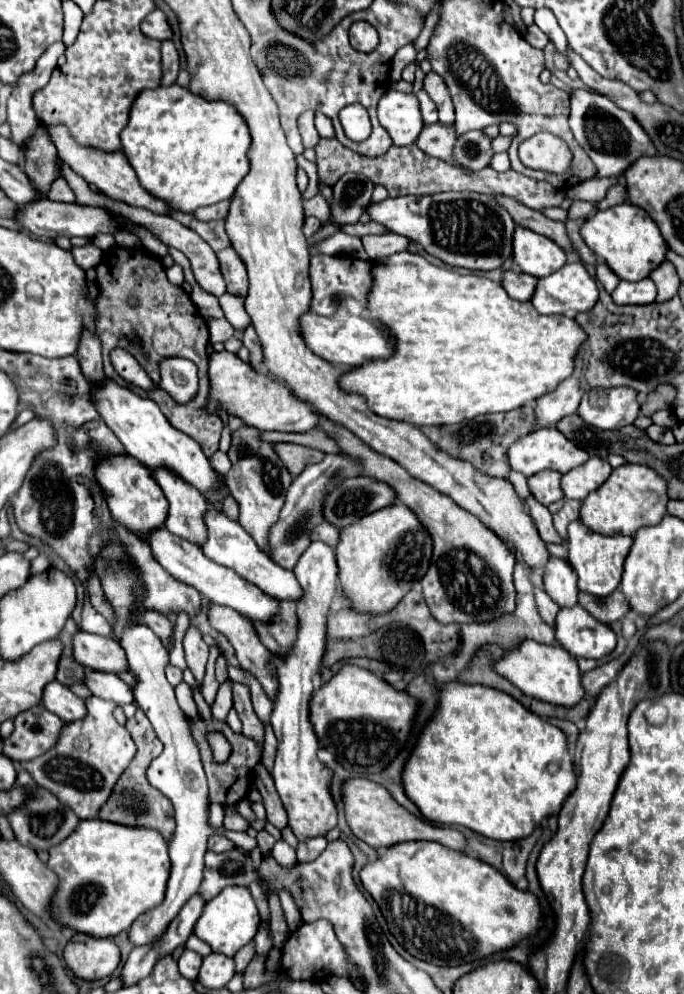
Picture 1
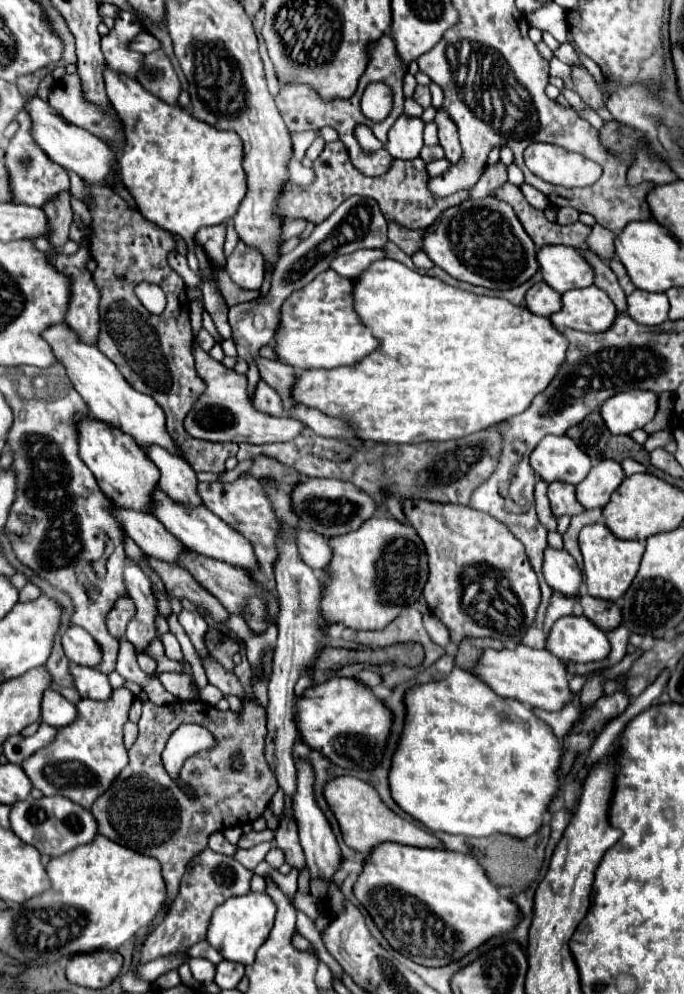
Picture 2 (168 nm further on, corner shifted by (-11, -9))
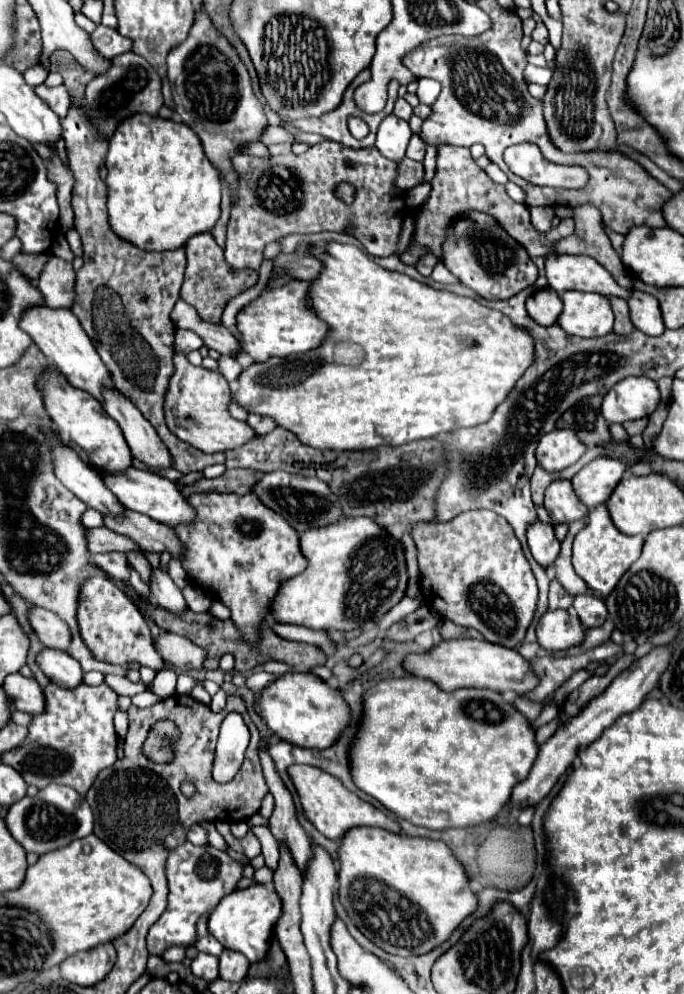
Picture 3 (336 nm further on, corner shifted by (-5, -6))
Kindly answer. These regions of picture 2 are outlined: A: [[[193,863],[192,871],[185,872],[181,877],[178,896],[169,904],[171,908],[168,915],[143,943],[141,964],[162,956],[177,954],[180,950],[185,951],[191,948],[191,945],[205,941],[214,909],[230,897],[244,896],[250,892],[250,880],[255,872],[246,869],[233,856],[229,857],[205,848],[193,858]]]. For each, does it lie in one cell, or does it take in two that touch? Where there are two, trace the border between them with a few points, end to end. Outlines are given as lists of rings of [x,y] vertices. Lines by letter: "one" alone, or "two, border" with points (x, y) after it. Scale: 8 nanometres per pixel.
A: one

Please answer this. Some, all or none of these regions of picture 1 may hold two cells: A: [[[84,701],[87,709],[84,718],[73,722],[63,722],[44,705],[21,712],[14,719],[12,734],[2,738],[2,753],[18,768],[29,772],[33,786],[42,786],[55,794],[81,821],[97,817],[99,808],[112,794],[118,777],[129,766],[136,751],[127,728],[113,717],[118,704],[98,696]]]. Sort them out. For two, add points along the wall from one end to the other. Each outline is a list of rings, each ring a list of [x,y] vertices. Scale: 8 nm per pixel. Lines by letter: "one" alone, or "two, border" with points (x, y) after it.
A: two, border (66, 722), (50, 747), (39, 755), (23, 759), (17, 764)

